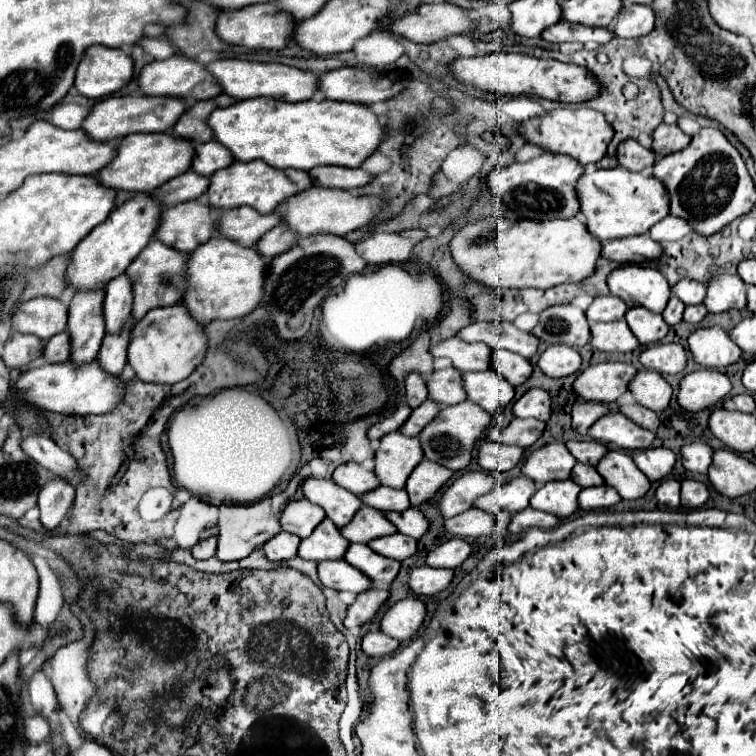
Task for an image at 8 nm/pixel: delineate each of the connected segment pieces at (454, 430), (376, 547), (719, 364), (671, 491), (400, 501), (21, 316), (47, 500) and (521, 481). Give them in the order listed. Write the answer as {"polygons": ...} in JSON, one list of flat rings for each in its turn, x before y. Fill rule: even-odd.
{"polygons":[[[470,400,442,408,440,414,436,416,436,420,432,420,424,428,424,432,420,432,420,436,418,436,422,450,424,450,424,458,438,462,454,472,464,470,472,460,472,448,474,448,476,440,490,426,490,422,492,422,492,416,488,412,484,412,478,404,472,404]],[[392,534,392,536,382,536,376,538,368,544,374,552,394,558,394,560,406,560,416,552,416,540,404,534],[396,556,406,556,406,558,396,558]],[[720,326,694,330,688,336,688,350,694,362,706,368,726,368,742,356,742,350]],[[674,478,662,480,656,490,656,500,666,508,678,508,680,506,680,482]],[[378,486,372,492,366,492,360,500,366,506,372,506,382,512,388,512,388,510,404,512,410,506,408,494,404,490,396,490,396,488,388,488,388,486]],[[34,298,22,302,18,310,12,314,12,324,16,332,38,336,40,340,48,340,54,334,66,330,68,324,68,308,58,298]],[[52,476,48,484,38,494,38,508,40,508,40,522,46,530,54,530,64,524,66,514,74,502,74,486,58,476]],[[518,476,518,478,510,480,508,484,496,486,492,492,480,496,478,500,474,500,472,506,486,510,490,514,500,514,500,512,516,514,516,512,528,508,530,498,536,492,536,484,532,484,532,482,534,480,528,480,526,476]]]}

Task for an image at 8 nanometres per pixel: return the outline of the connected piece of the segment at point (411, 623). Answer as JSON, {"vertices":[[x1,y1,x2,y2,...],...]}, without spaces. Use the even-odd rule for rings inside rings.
{"vertices":[[406,598,396,602,384,616,380,622,380,630,390,636,396,638,398,642,410,640,418,628,422,626,426,616,426,606,418,600,418,598]]}

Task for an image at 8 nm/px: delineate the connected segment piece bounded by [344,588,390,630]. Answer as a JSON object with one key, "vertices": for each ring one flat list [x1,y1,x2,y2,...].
{"vertices":[[370,588,362,594,356,596,354,604,348,608,348,616,344,618,344,626,350,628,358,628,366,622,370,622,376,612,380,610,380,606,384,604,384,600,388,598,388,590,380,590,380,588]]}

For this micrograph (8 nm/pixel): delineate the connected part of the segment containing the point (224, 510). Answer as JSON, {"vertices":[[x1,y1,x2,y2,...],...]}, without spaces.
{"vertices":[[262,498,262,500,258,500,254,504,246,504,246,506,222,504,218,528,220,528,220,534,218,534,216,558,222,562,228,562,228,560,246,558,256,546,262,546,272,536,276,536,280,532,280,518,278,518,278,514,272,512,272,500,270,498]]}

